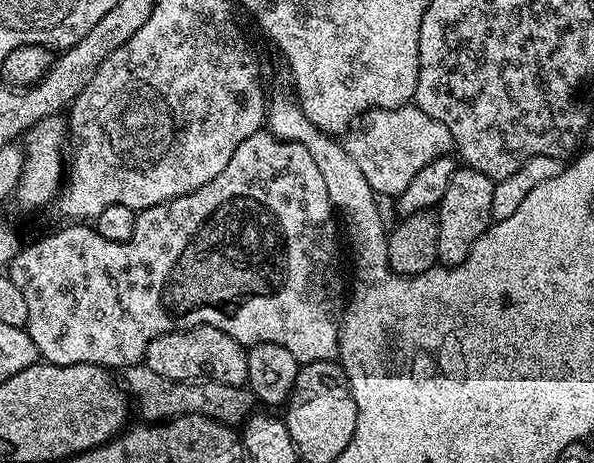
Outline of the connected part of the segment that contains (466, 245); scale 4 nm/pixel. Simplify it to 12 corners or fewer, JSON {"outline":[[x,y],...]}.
{"outline":[[457,166],[436,211],[438,260],[457,267],[493,222],[496,184]]}

